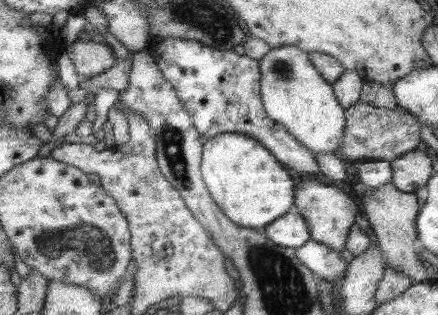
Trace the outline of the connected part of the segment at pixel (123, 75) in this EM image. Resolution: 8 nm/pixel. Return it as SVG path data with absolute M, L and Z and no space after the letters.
M133 57L128 62L126 60L117 61L112 68L103 74L89 79L81 79L79 87L85 89L88 94L94 94L99 89L113 89L118 92L126 89L129 84L132 60Z

